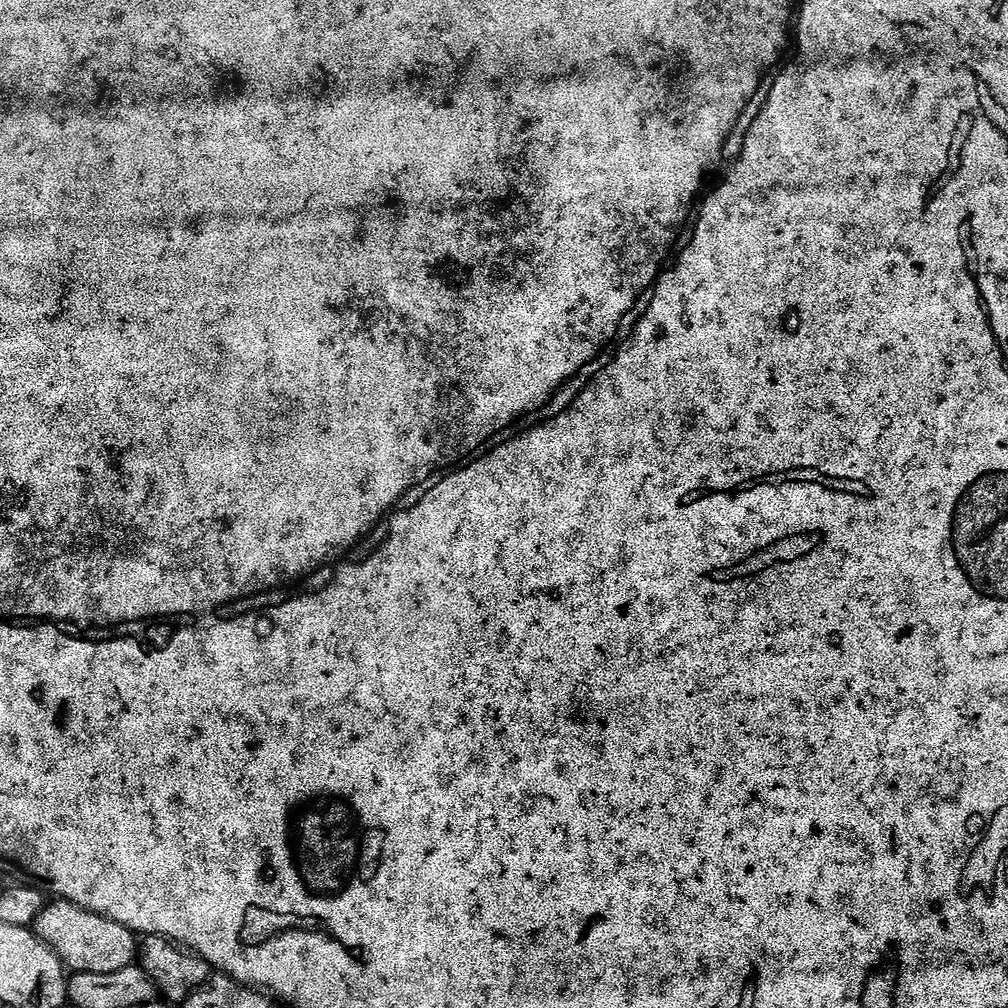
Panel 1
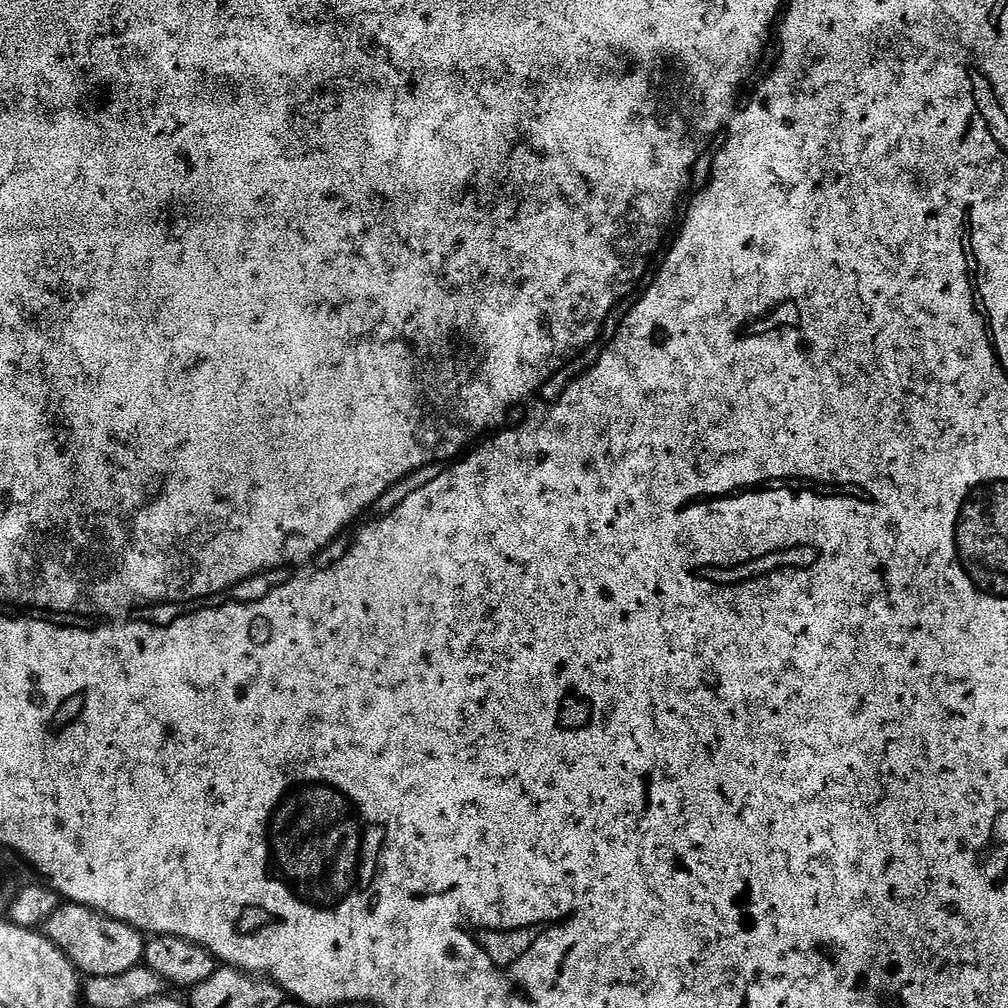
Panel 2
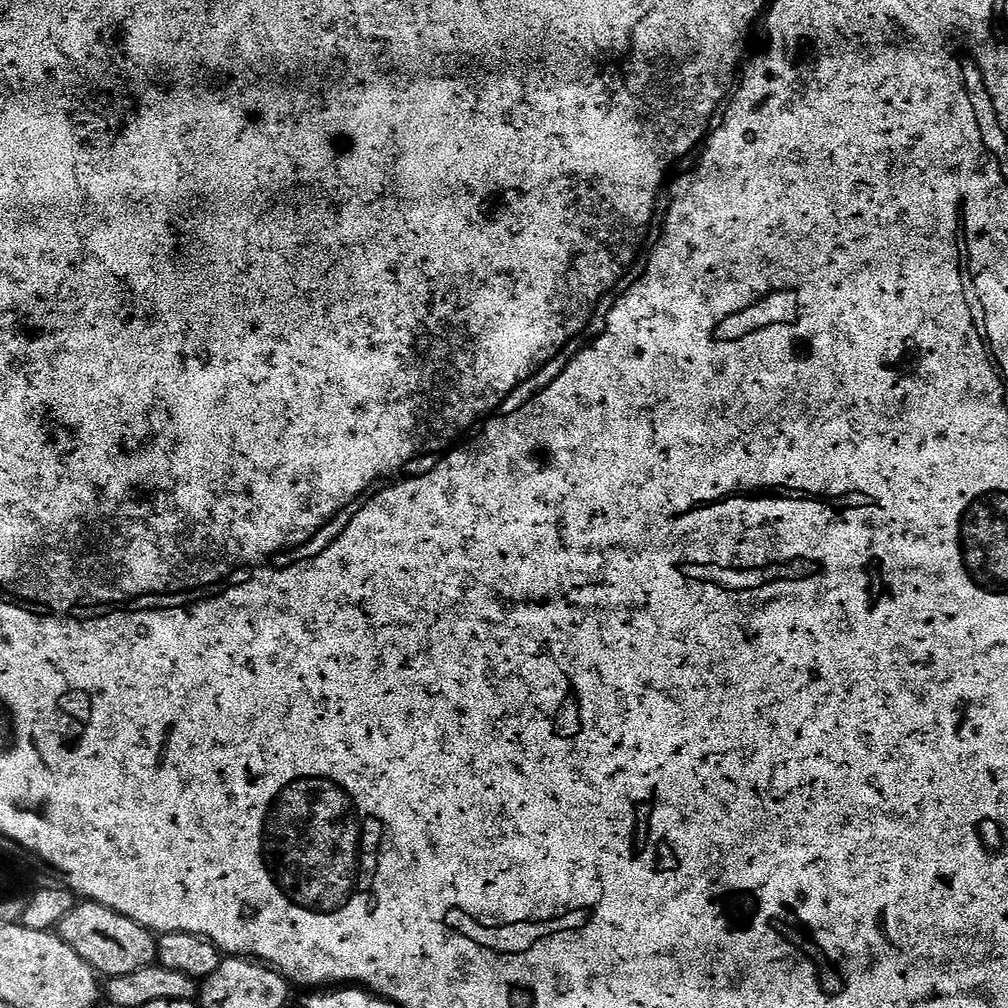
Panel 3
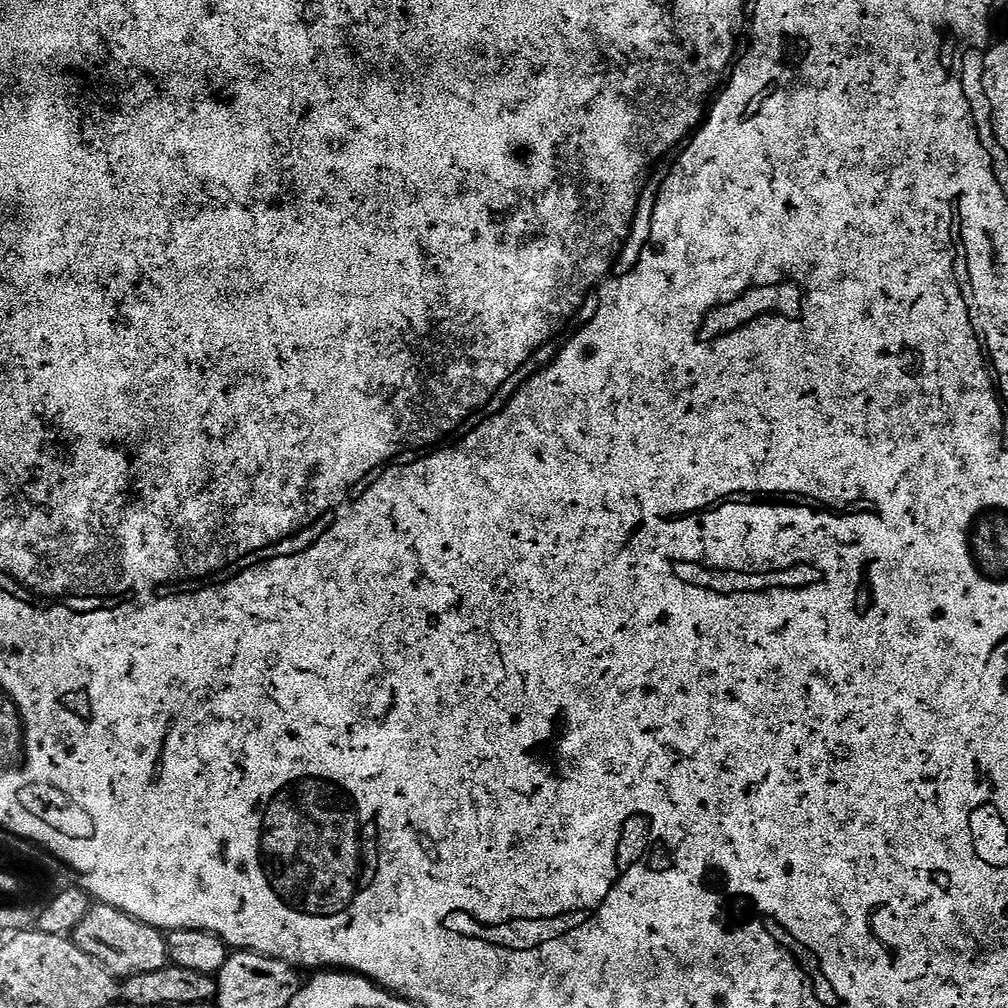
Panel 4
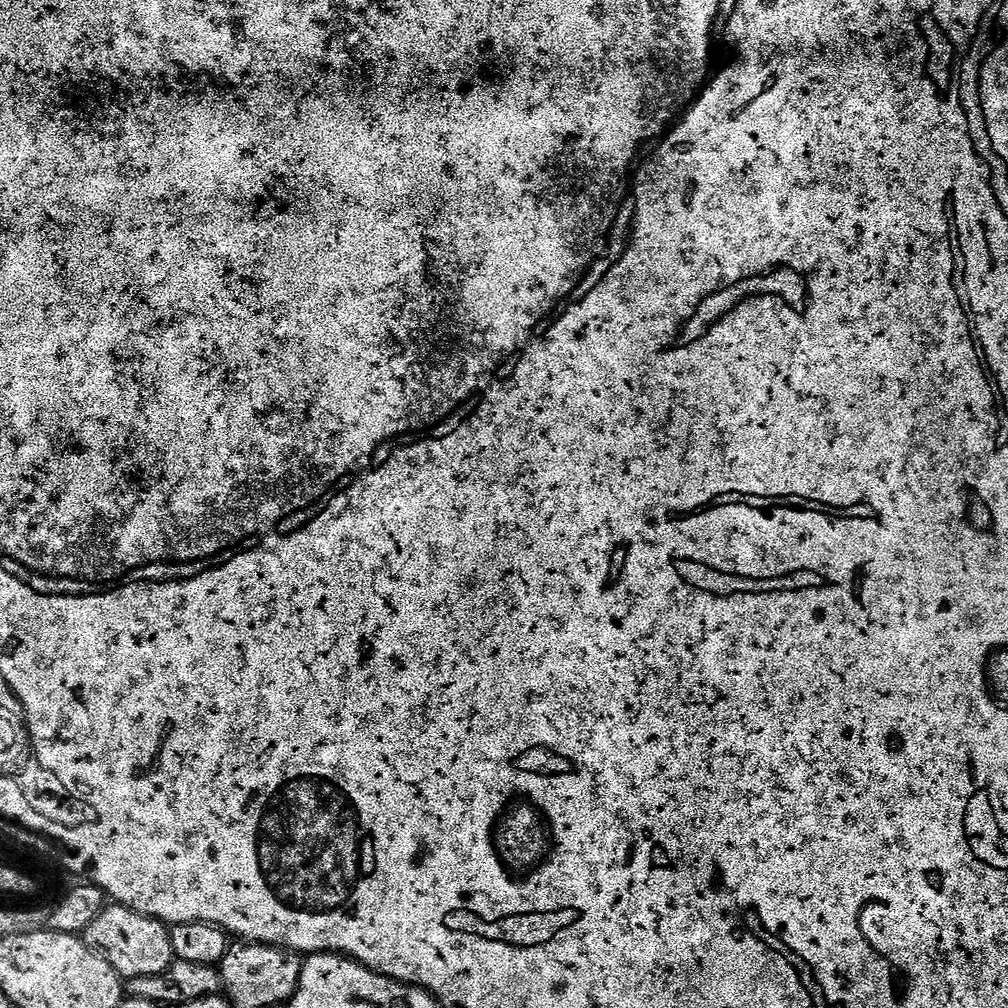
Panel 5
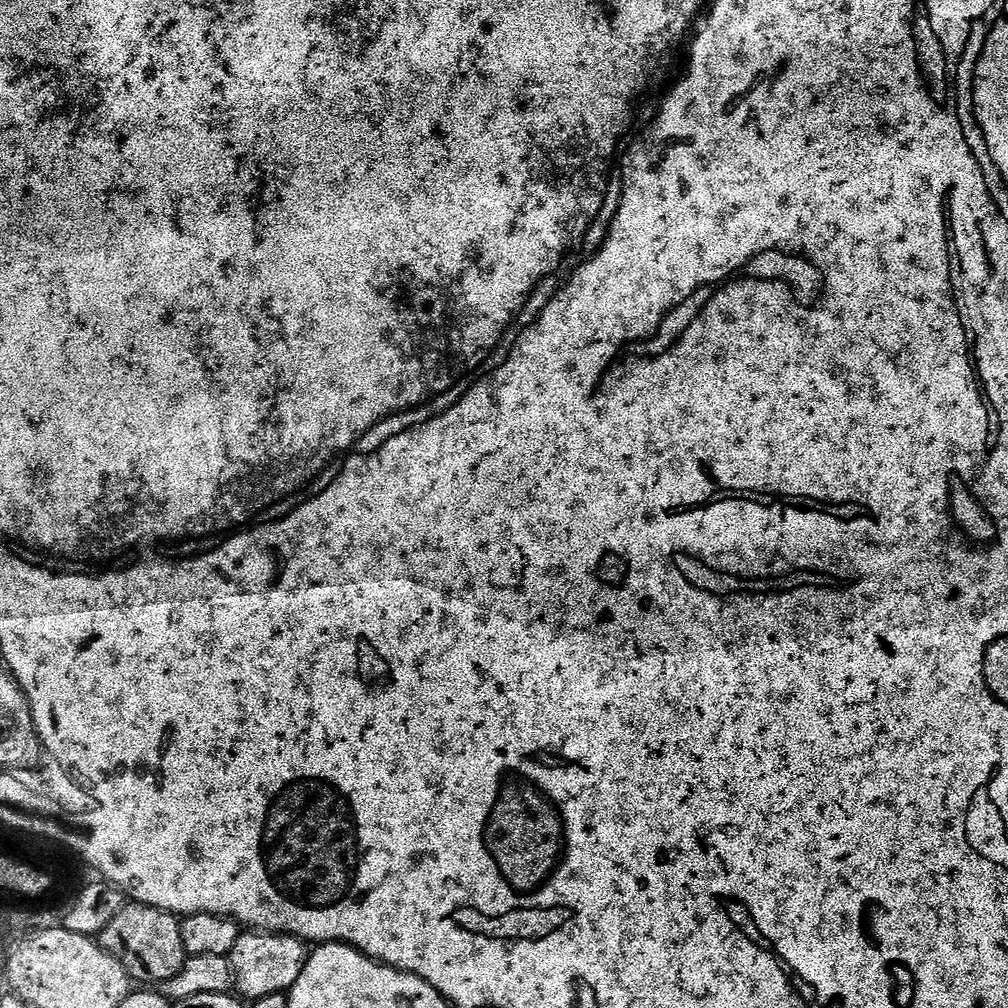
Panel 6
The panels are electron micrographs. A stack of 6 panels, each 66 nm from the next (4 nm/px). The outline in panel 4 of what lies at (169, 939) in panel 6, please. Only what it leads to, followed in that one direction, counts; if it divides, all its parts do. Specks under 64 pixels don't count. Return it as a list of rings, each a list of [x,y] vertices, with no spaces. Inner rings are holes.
[[[99,902],[93,903],[88,913],[76,928],[70,933],[71,939],[83,950],[92,960],[97,960],[106,971],[111,972],[117,978],[133,976],[134,974],[150,974],[150,970],[162,970],[168,967],[168,942],[165,933],[161,929],[150,926],[122,910],[118,910],[109,904]]]

